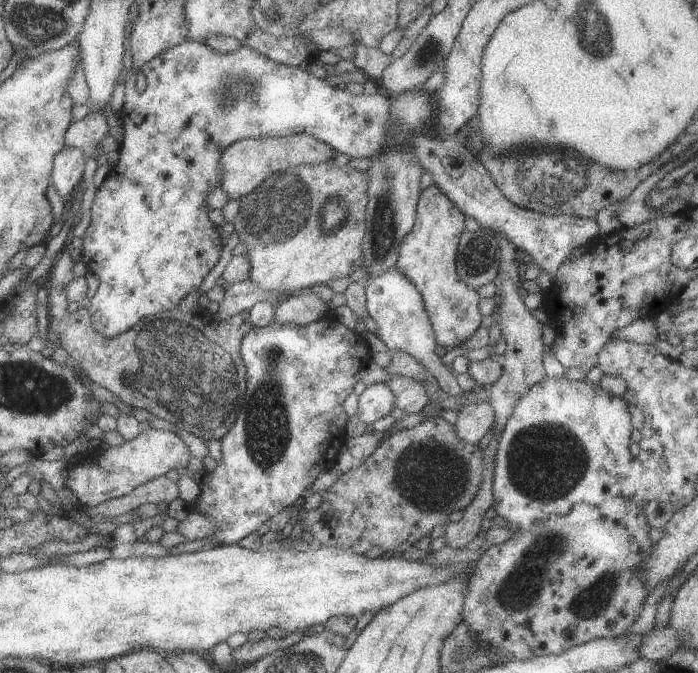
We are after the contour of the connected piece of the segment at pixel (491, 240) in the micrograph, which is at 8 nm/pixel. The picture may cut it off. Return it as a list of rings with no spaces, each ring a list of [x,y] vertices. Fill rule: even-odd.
[[[490,228],[463,232],[456,253],[457,275],[471,289],[493,282],[498,274],[502,253]]]

